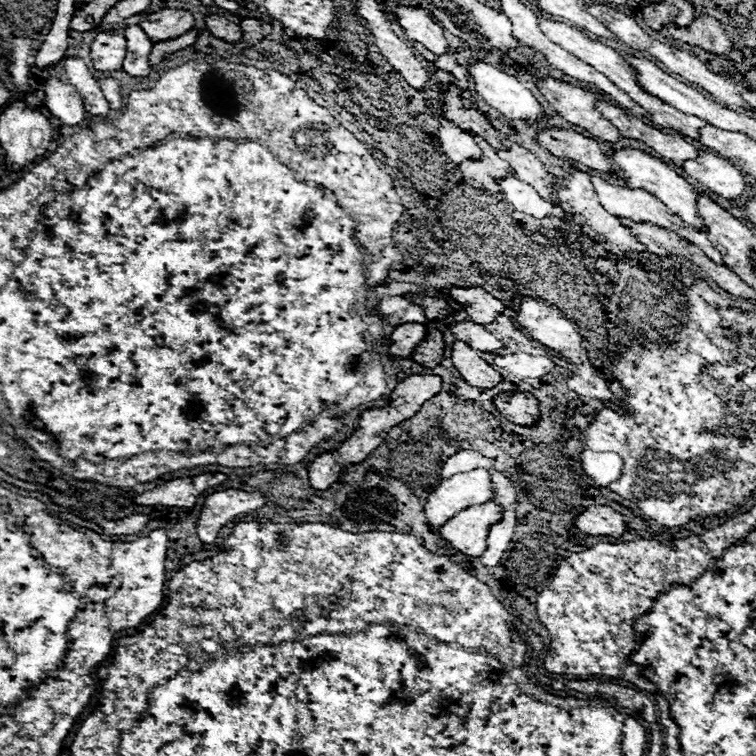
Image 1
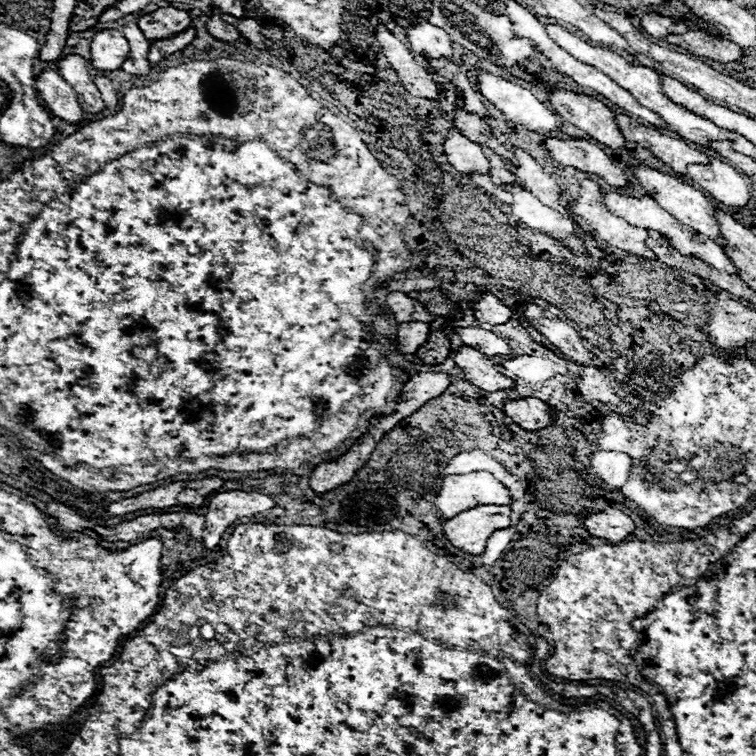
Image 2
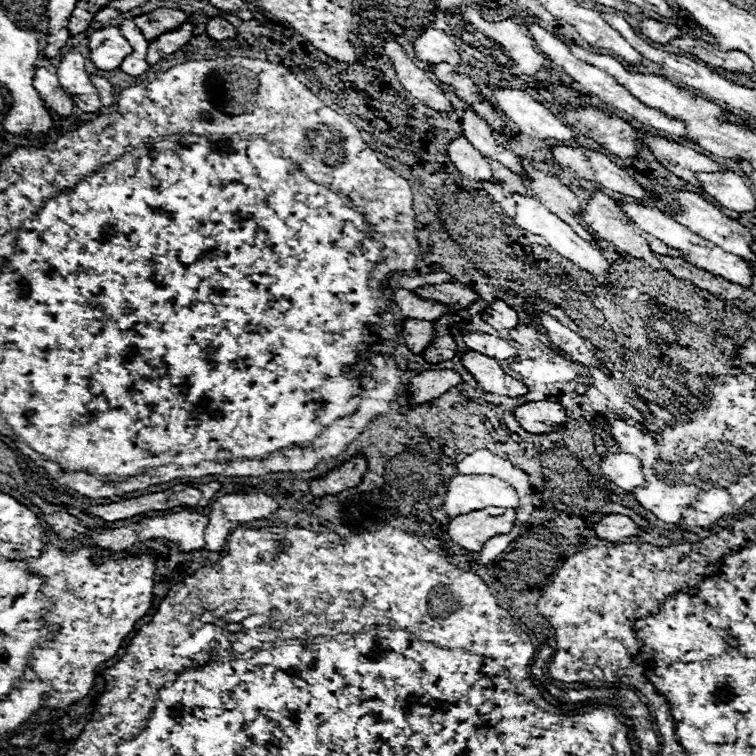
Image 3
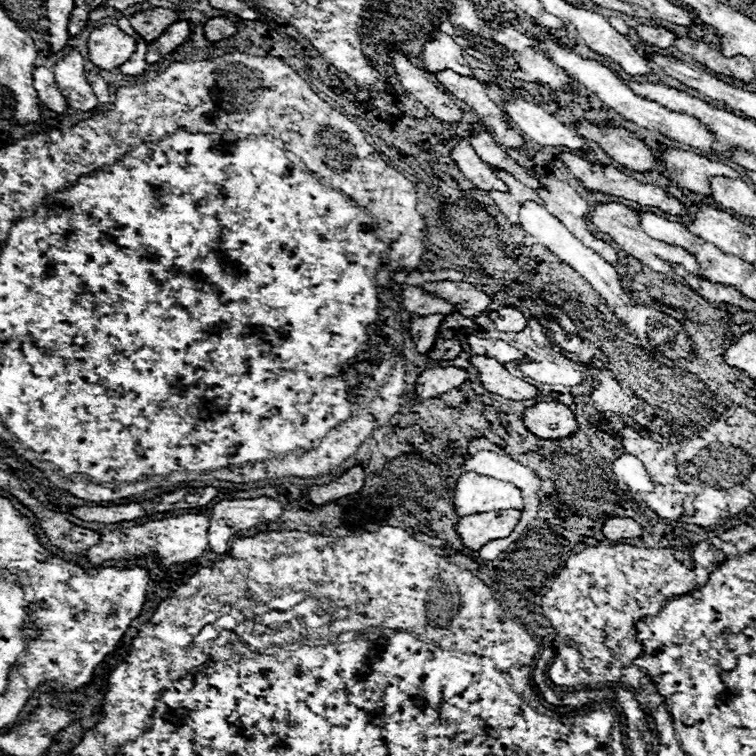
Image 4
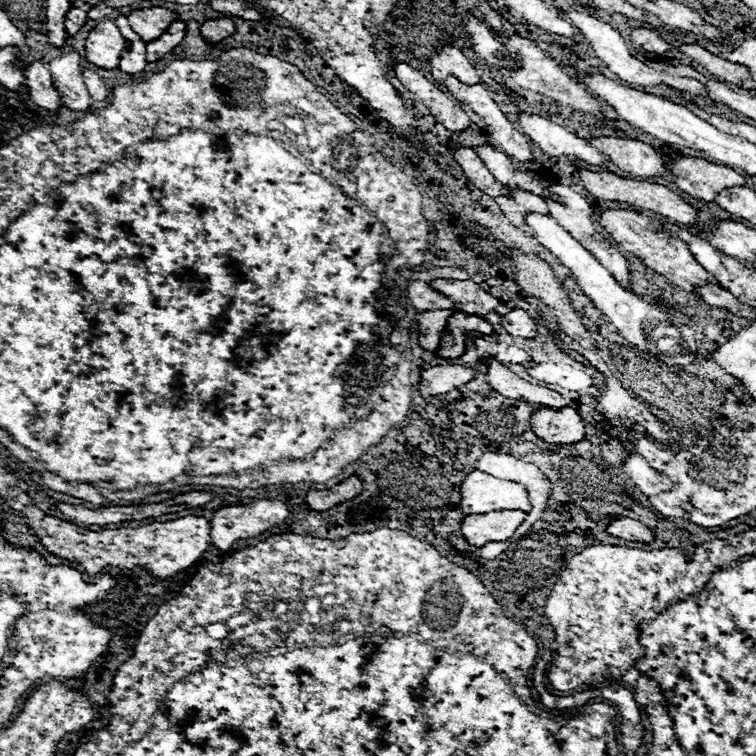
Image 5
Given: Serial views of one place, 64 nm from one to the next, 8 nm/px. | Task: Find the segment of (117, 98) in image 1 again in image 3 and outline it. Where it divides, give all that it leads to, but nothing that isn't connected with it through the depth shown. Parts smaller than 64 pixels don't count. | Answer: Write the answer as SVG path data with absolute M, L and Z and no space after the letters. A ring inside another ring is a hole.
M90 76L94 88L100 92L100 100L104 106L114 106L116 104L116 94L114 94L114 86L102 78L102 76Z

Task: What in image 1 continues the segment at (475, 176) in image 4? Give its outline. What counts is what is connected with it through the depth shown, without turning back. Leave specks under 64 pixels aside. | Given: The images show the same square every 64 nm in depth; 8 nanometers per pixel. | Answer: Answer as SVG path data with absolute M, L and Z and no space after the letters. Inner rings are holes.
M442 120L440 128L438 128L438 142L440 142L442 152L454 164L460 164L462 160L468 160L468 158L480 158L482 156L482 150L476 146L474 138L448 120Z

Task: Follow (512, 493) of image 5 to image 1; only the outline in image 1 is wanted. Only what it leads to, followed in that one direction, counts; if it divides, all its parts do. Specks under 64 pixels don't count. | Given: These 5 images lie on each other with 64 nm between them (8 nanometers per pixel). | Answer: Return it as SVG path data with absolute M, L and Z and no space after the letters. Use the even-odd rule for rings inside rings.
M484 468L472 470L468 474L456 474L448 480L442 480L440 486L436 486L436 490L428 496L424 504L424 516L428 524L440 528L456 512L476 504L484 504L490 498L490 478Z

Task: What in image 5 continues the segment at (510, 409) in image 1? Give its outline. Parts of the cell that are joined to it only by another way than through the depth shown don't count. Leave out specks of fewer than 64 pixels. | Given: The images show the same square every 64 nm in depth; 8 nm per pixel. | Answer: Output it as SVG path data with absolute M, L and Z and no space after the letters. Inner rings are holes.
M540 406L530 416L532 432L550 444L570 444L584 438L582 418L574 408L544 408Z

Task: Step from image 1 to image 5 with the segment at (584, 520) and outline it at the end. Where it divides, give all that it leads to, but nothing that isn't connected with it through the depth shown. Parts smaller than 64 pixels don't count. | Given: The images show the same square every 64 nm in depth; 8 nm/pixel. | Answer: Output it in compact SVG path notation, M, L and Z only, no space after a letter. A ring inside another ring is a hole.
M616 518L616 520L612 520L606 526L606 532L610 536L624 538L624 540L630 540L630 542L650 542L650 540L654 540L654 534L642 522L632 520L632 518Z

